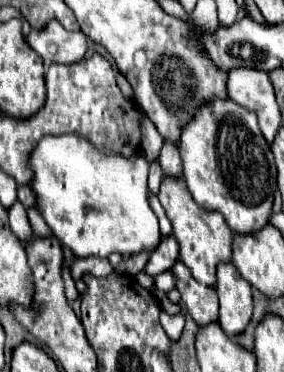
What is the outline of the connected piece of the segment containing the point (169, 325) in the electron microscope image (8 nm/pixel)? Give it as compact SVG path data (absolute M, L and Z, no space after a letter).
M165 310L161 312L161 326L163 326L165 334L167 334L173 342L179 340L181 330L183 330L183 322L185 322L185 314L183 314L183 312L179 312L179 314L175 314L175 316L167 314Z

